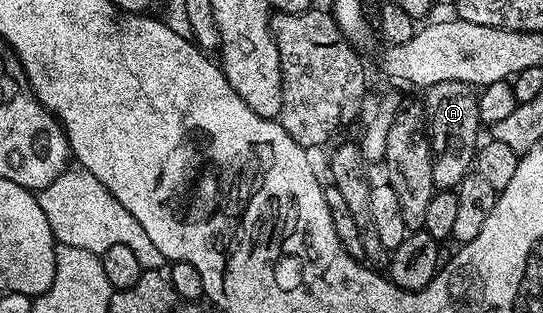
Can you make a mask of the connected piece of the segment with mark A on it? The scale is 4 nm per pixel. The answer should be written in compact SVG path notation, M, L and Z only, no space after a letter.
M459 80L452 82L436 82L432 87L425 89L424 115L426 126L430 133L430 149L434 157L432 158L432 178L435 189L457 189L458 184L475 167L476 153L480 147L478 131L478 92L473 84L465 84Z

